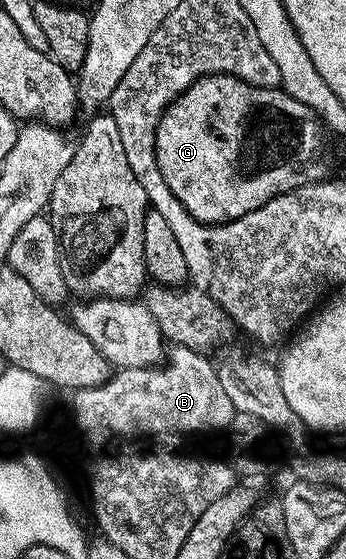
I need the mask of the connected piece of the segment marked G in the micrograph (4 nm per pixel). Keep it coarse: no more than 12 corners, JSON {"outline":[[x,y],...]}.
{"outline":[[205,75],[166,109],[159,171],[201,223],[228,223],[290,186],[232,171],[241,122],[280,90]]}

